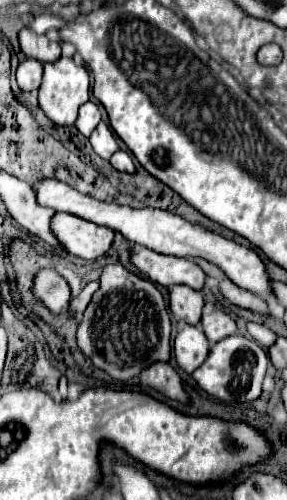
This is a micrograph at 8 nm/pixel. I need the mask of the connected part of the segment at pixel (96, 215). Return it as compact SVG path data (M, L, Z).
M43 178L43 180L35 182L33 190L35 190L35 198L37 198L39 206L47 206L55 212L69 212L69 214L75 214L75 216L89 220L93 224L107 226L115 232L121 232L129 242L147 246L159 254L185 256L185 258L205 258L207 262L217 264L237 286L247 288L247 290L261 294L261 296L271 292L271 280L265 272L265 264L255 250L241 246L233 240L227 240L217 232L211 232L211 230L205 230L197 224L191 224L185 218L181 218L169 210L131 208L131 206L119 206L115 202L111 202L111 204L101 202L89 194L79 194L75 188L71 188L69 184L65 184L61 180L55 180L55 178Z

